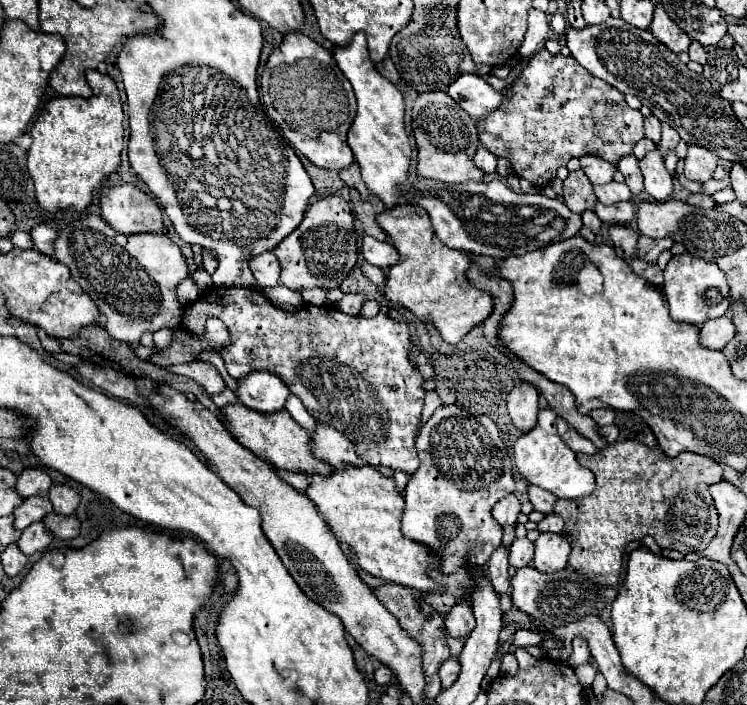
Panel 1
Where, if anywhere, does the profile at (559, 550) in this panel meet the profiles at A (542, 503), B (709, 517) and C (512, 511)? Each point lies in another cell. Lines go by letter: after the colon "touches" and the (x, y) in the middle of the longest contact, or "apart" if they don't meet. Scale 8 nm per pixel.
A: apart
B: touches (569, 545)
C: apart

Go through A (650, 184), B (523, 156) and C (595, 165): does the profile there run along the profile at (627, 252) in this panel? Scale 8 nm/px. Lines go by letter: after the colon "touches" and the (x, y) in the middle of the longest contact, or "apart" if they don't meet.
A: apart
B: apart
C: apart

